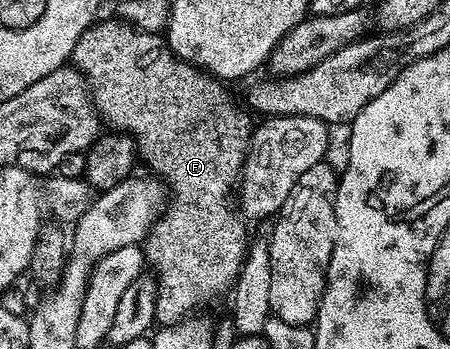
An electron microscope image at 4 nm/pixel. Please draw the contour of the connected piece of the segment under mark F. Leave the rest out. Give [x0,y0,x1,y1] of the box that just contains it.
[71,19,251,326]

